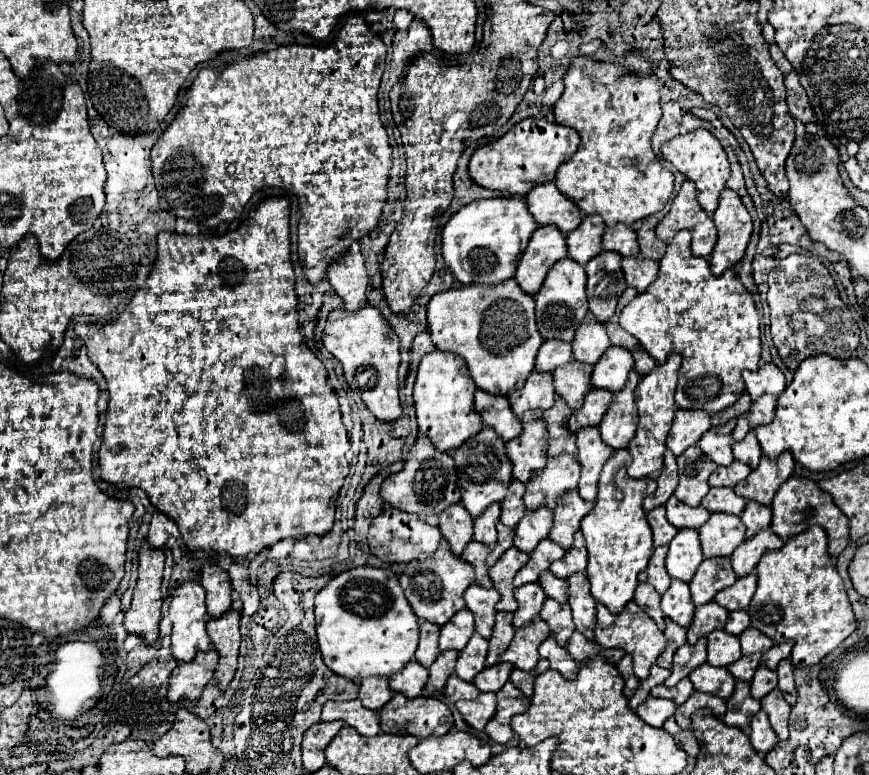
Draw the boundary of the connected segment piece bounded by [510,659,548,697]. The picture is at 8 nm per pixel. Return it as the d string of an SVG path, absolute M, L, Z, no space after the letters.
M540 659L540 663L538 663L532 671L520 671L520 669L514 669L510 681L512 681L512 683L514 683L526 697L530 697L530 695L532 695L532 687L534 687L534 679L536 679L540 673L544 673L546 669L548 669L548 661Z

